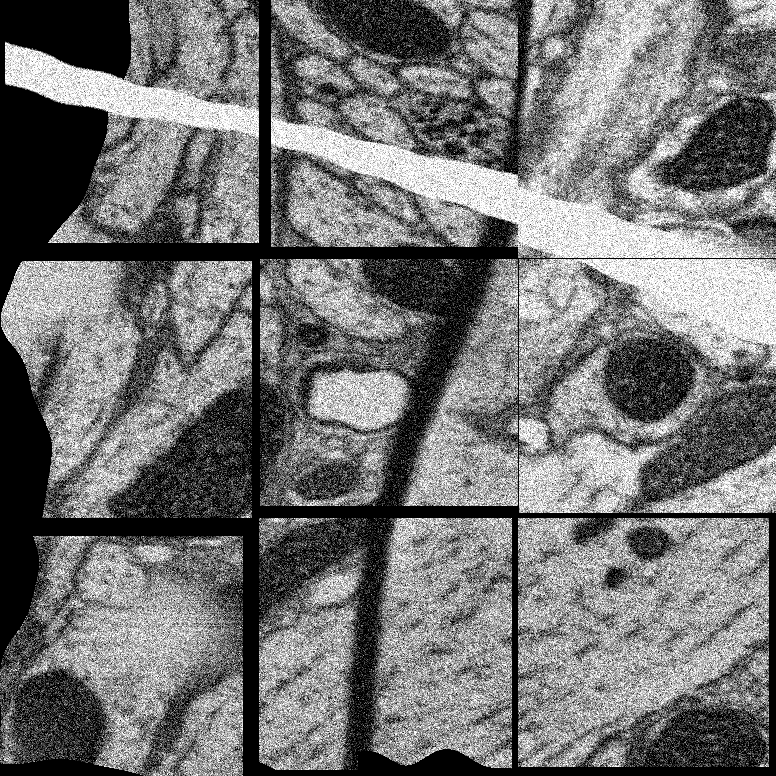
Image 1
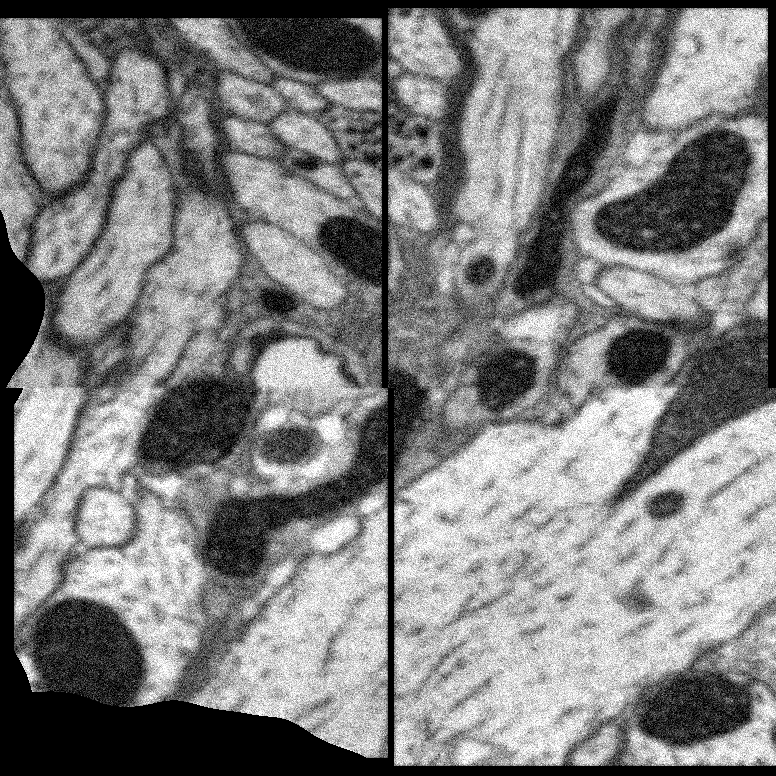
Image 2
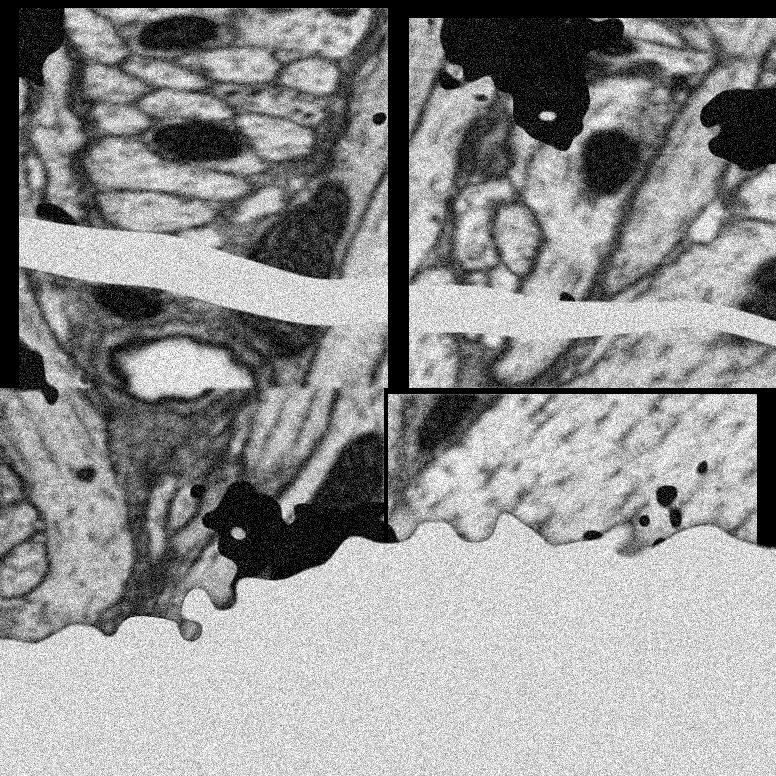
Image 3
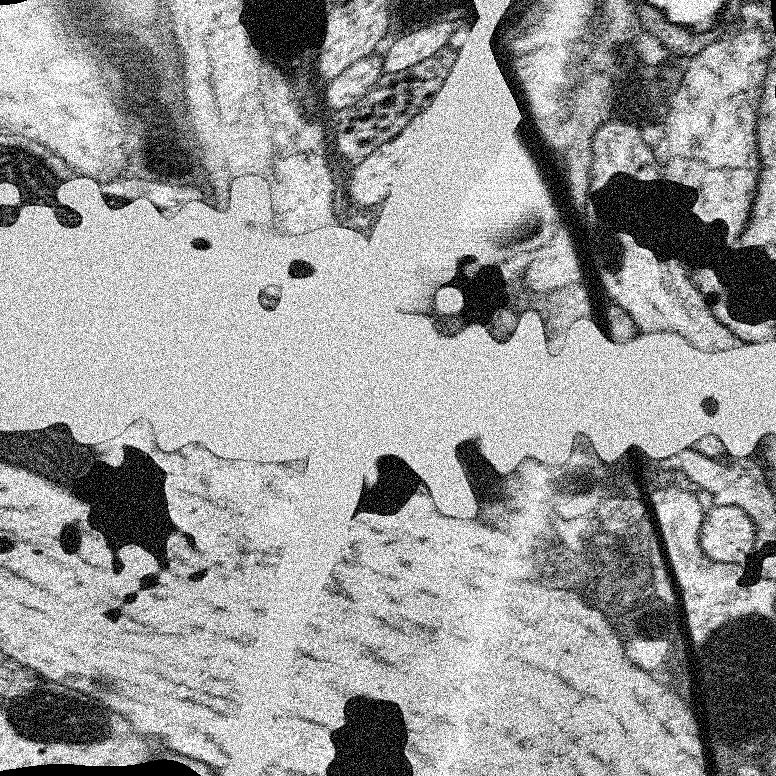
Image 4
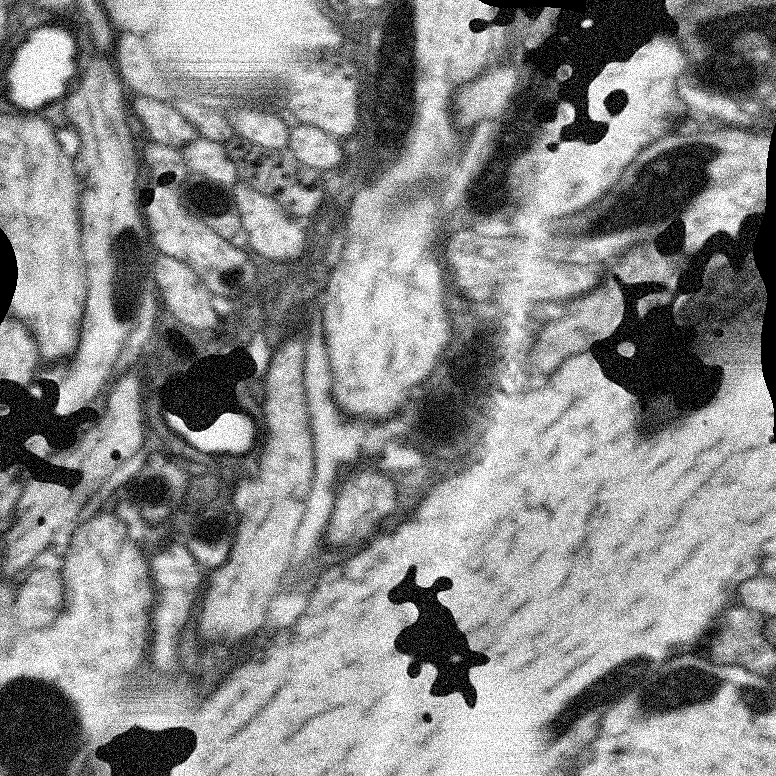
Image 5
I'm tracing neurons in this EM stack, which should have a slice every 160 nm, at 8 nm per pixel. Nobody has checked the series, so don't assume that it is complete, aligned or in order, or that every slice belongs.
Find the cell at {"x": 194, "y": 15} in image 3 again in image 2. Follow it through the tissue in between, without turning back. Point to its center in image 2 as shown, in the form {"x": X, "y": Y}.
{"x": 312, "y": 33}

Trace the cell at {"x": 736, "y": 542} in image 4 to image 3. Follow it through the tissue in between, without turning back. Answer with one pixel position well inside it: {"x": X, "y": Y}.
{"x": 24, "y": 569}

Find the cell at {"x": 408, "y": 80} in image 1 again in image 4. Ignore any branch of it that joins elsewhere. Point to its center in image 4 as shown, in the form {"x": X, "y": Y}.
{"x": 404, "y": 53}

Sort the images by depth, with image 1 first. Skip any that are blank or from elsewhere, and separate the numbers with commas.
1, 2, 4, 5, 3

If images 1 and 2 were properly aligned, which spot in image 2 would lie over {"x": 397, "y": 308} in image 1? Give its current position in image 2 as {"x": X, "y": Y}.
{"x": 360, "y": 293}

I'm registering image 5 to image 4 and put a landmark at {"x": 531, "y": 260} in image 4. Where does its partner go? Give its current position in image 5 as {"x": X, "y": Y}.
{"x": 229, "y": 318}

